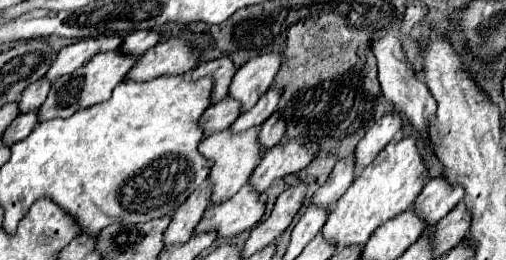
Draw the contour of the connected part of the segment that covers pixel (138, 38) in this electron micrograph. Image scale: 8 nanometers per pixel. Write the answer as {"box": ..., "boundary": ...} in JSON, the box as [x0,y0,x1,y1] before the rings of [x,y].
{"box":[122,30,162,56],"boundary":[[[134,30],[124,38],[122,52],[130,54],[130,56],[140,56],[148,48],[156,46],[160,40],[162,40],[162,34],[158,30]]]}

